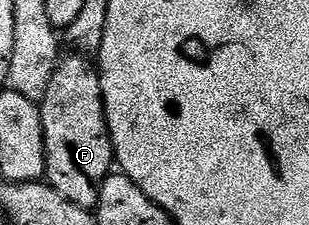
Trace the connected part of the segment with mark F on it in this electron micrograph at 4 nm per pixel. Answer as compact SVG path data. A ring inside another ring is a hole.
M73 54L58 63L47 94L39 102L42 130L45 135L44 179L75 206L97 208L103 182L114 171L113 140L105 121L105 103L101 89L101 74L92 59L85 54Z

